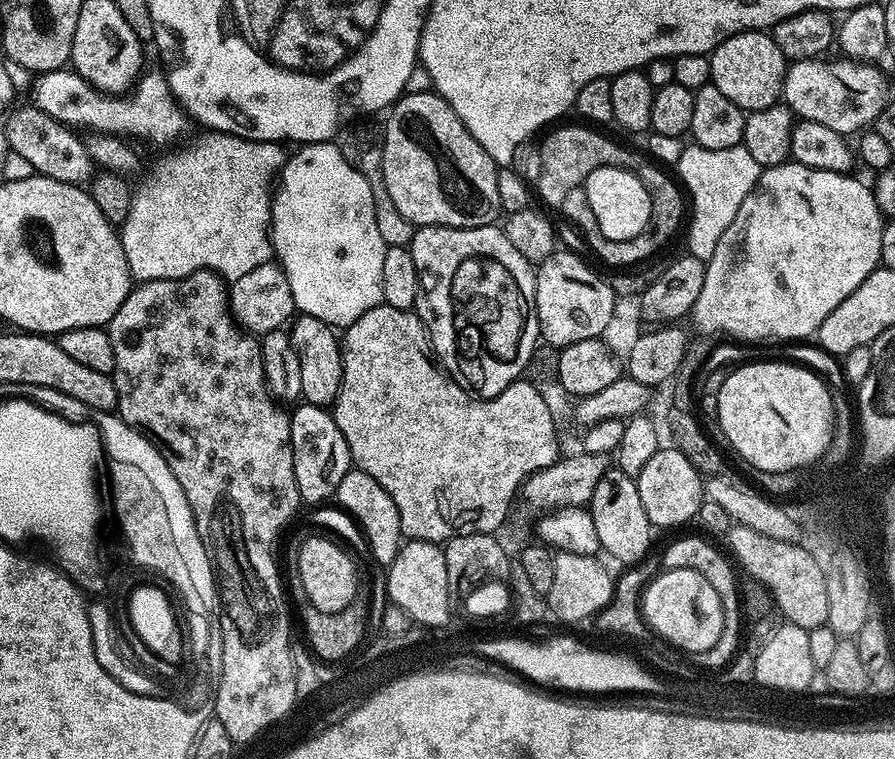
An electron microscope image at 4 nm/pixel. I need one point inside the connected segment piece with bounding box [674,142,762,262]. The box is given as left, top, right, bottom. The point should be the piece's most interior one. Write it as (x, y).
(716, 182)

